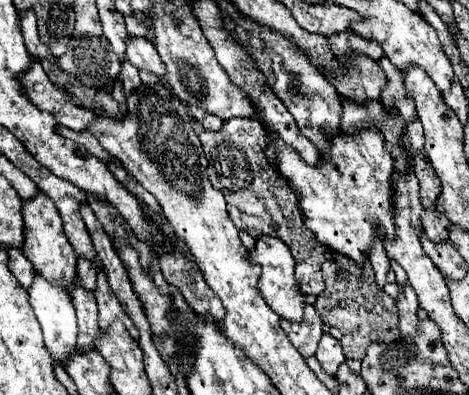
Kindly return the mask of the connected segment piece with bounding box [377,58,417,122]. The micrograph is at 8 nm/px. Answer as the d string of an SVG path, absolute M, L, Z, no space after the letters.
M381 58L377 60L381 64L381 70L385 72L385 76L389 76L389 88L385 88L385 92L381 92L381 100L383 104L387 104L389 108L397 108L399 116L403 122L413 122L415 116L415 104L413 98L405 92L405 84L403 84L403 72L397 70L389 58Z

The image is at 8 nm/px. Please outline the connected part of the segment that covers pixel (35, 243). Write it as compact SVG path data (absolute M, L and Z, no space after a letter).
M39 190L35 194L35 198L31 198L29 202L23 202L23 222L25 222L23 224L23 228L25 228L23 252L31 260L33 268L37 272L41 272L49 282L69 288L73 284L73 280L77 278L77 272L75 272L77 254L63 232L61 216L59 216L53 200L49 200L49 196L45 196L45 192Z

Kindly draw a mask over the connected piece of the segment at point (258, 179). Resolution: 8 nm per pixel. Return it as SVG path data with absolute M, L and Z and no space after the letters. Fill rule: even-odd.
M255 116L231 118L223 122L221 130L199 134L199 140L209 160L207 166L209 180L217 190L225 194L227 210L233 224L253 238L263 234L281 238L291 250L303 292L319 296L325 290L321 264L327 248L321 246L319 240L313 236L313 232L305 228L295 192L267 160L265 146L269 138L265 134L265 128L259 124L259 120Z

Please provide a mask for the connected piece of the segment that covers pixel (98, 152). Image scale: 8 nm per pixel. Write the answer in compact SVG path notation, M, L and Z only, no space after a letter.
M57 126L57 130L61 132L61 136L69 138L69 140L73 140L73 142L77 142L77 144L81 144L87 152L91 152L93 156L97 156L101 162L109 162L109 160L111 160L111 156L101 148L101 144L93 138L91 132L87 132L87 130L83 130L83 132L75 132L75 130L65 128L65 126Z

